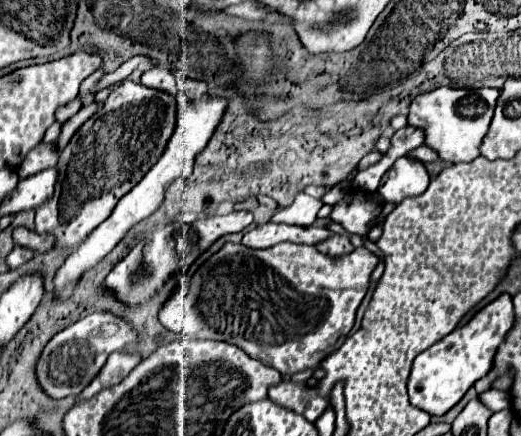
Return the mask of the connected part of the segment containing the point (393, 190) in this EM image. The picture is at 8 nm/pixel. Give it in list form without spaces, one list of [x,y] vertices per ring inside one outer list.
[[[399,157],[395,165],[381,177],[379,193],[387,203],[401,203],[407,197],[419,197],[429,187],[429,175],[421,161]]]

